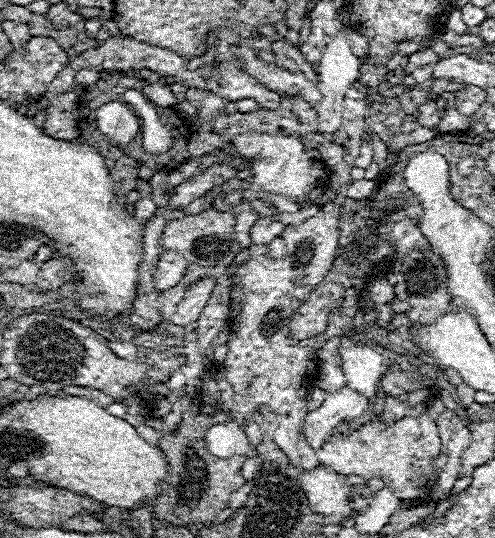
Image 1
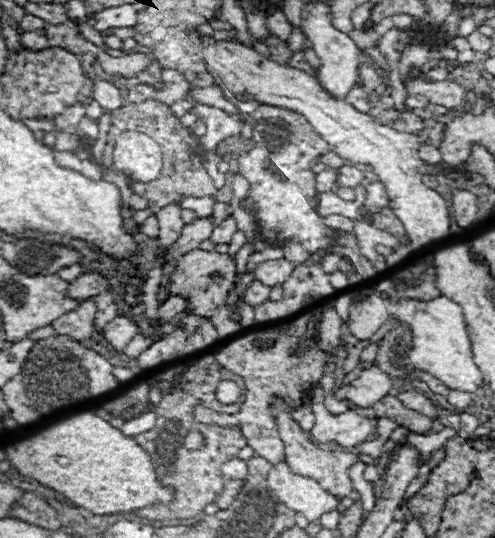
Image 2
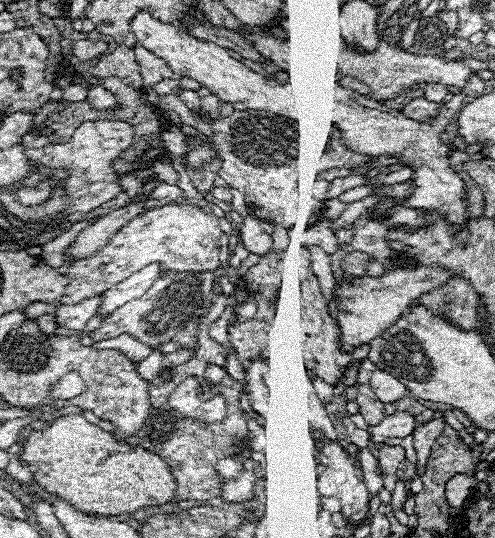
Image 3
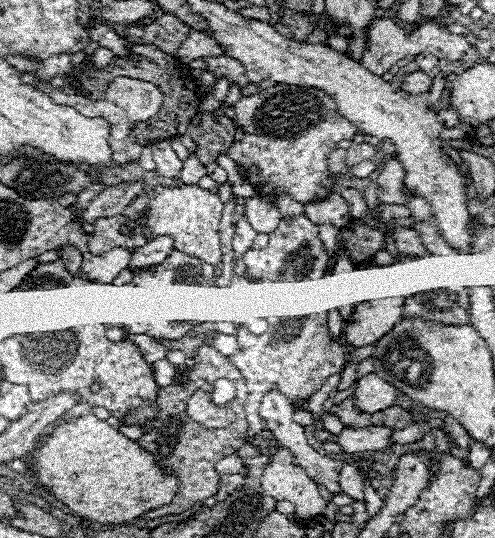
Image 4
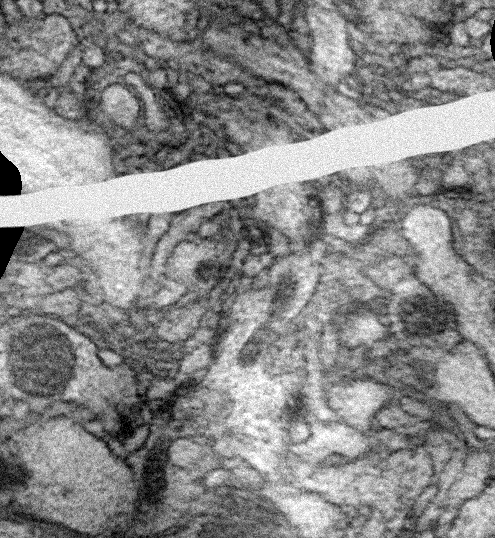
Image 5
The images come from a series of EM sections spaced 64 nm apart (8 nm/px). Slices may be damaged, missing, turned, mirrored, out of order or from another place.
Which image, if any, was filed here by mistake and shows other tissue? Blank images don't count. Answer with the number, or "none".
none

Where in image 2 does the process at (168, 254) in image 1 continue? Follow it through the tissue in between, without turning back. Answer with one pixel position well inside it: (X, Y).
(175, 306)

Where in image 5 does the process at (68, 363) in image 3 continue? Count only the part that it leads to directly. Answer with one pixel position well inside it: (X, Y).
(45, 357)

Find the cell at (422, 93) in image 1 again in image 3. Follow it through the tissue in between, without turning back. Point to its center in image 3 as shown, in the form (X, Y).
(418, 109)

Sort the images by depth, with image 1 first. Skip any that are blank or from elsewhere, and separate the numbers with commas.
1, 5, 2, 4, 3

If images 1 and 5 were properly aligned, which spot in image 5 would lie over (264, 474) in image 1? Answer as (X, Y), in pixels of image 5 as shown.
(229, 487)

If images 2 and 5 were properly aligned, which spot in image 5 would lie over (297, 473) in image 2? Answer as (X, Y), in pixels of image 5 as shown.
(297, 486)

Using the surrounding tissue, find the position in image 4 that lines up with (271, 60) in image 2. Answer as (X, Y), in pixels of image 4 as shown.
(295, 42)

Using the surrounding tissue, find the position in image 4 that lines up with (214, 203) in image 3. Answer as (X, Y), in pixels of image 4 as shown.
(214, 185)

